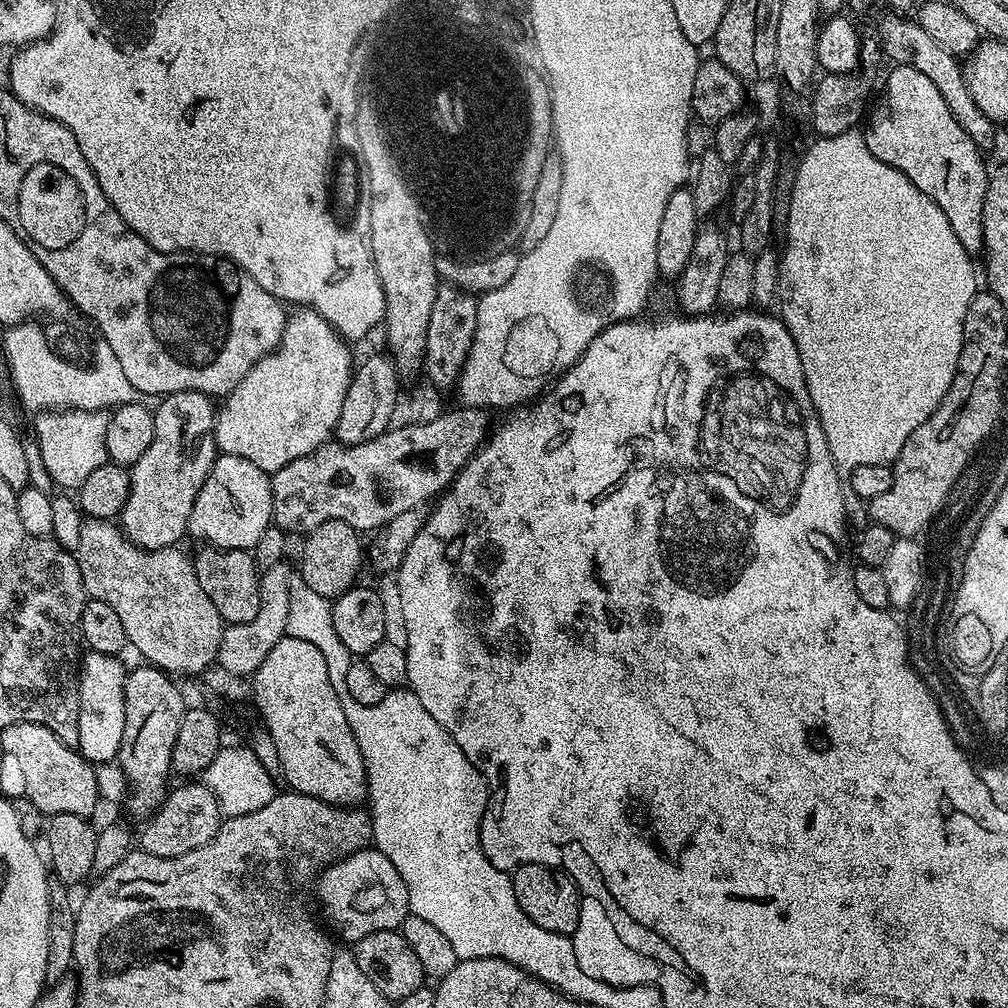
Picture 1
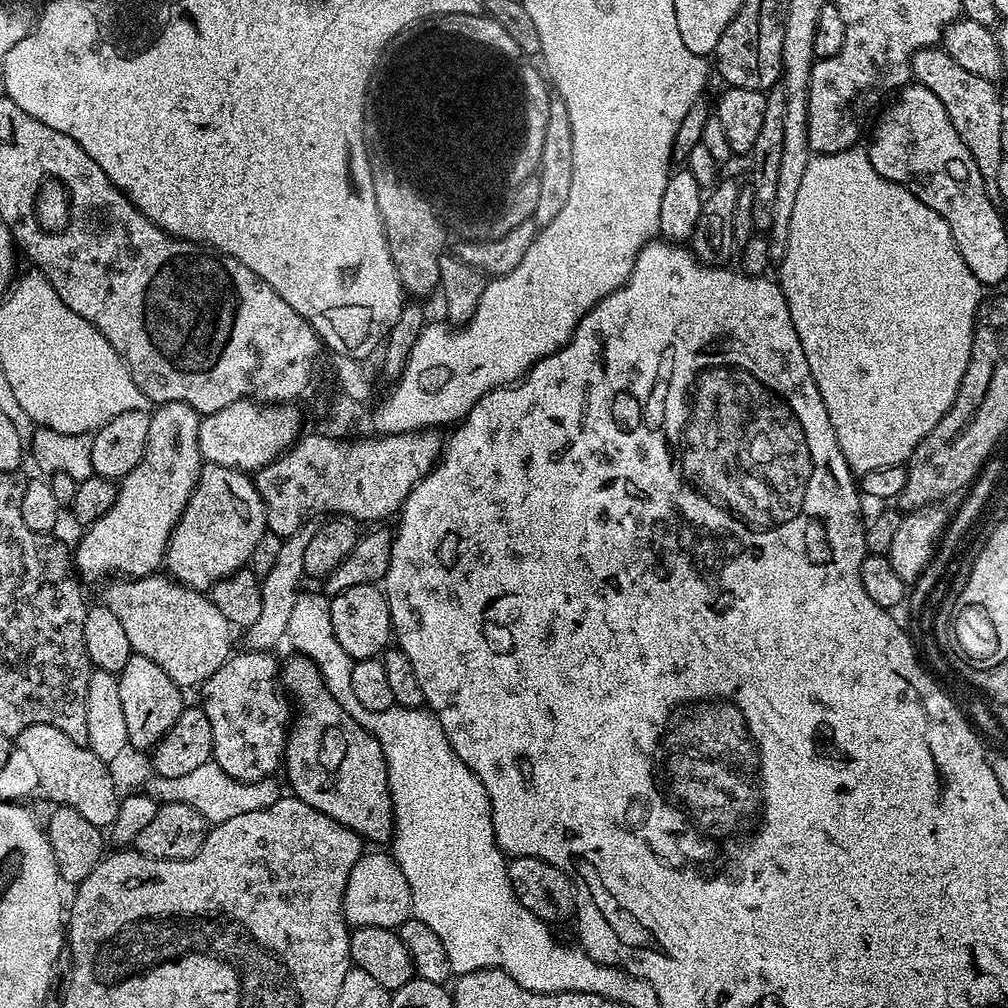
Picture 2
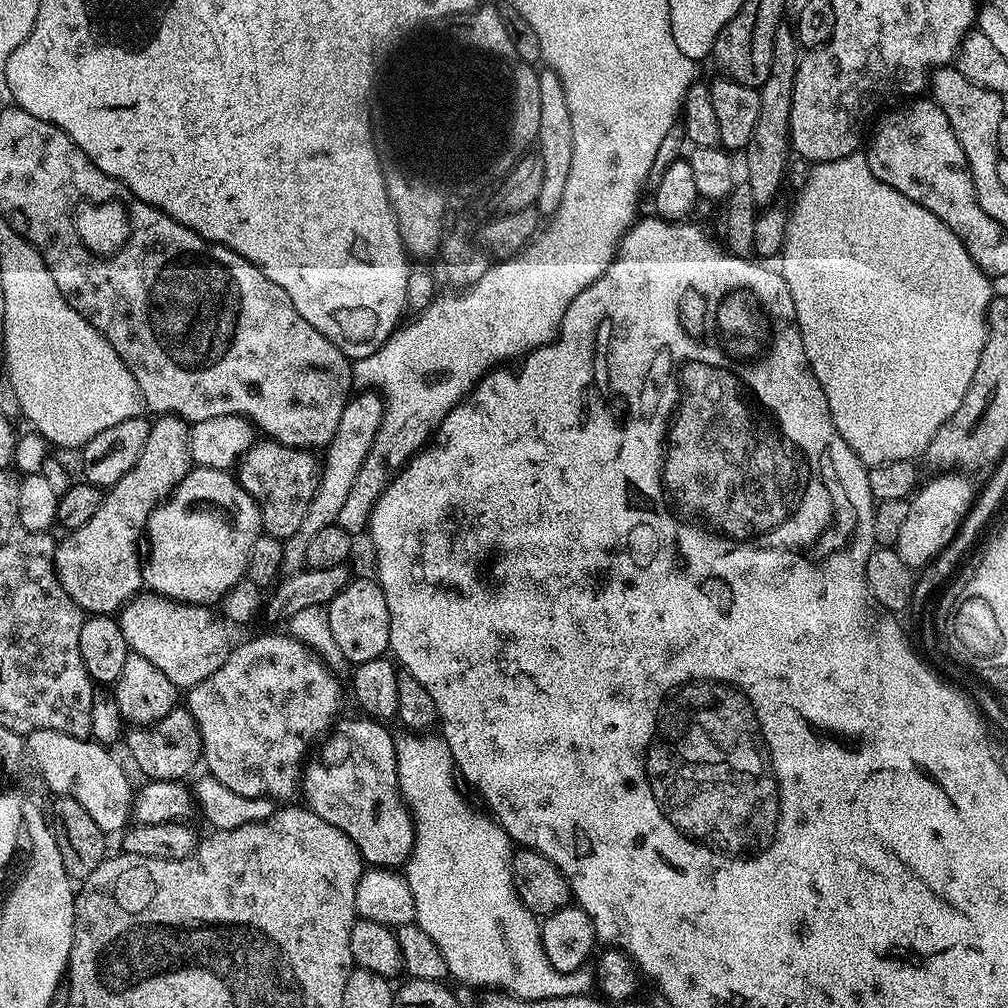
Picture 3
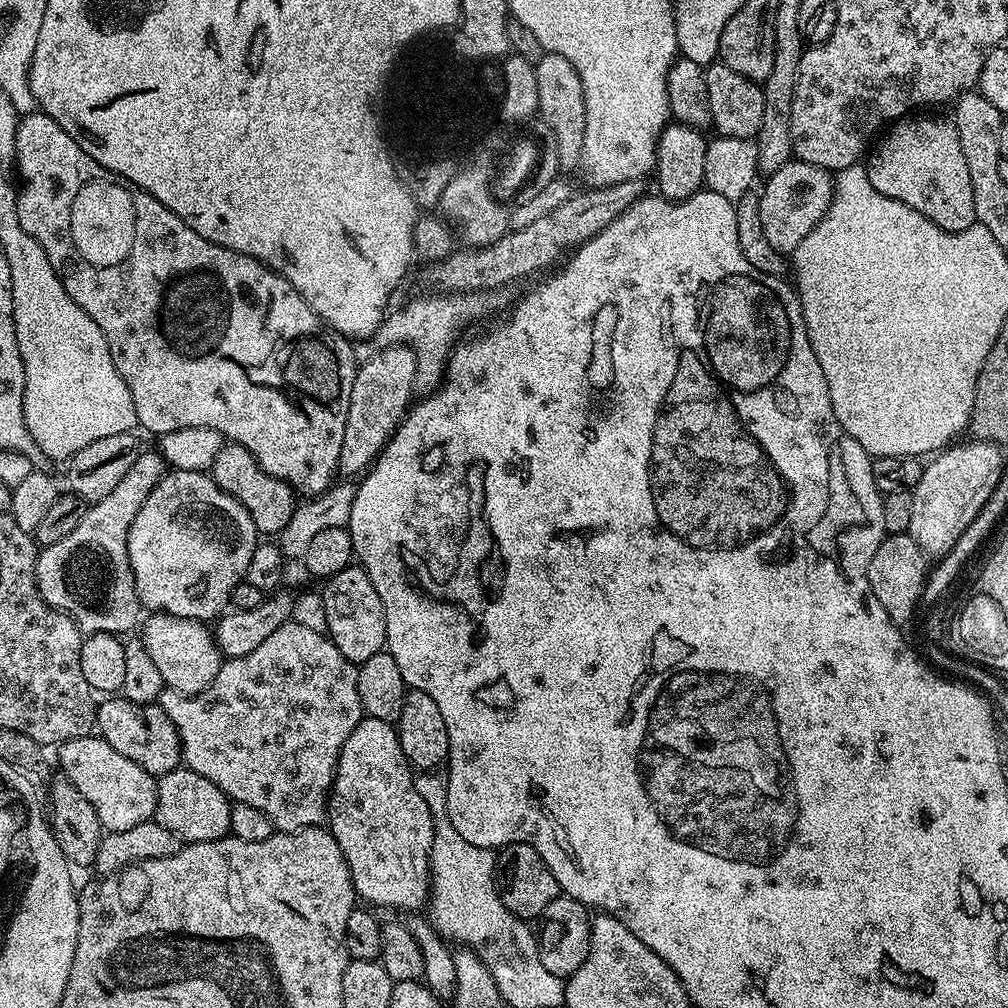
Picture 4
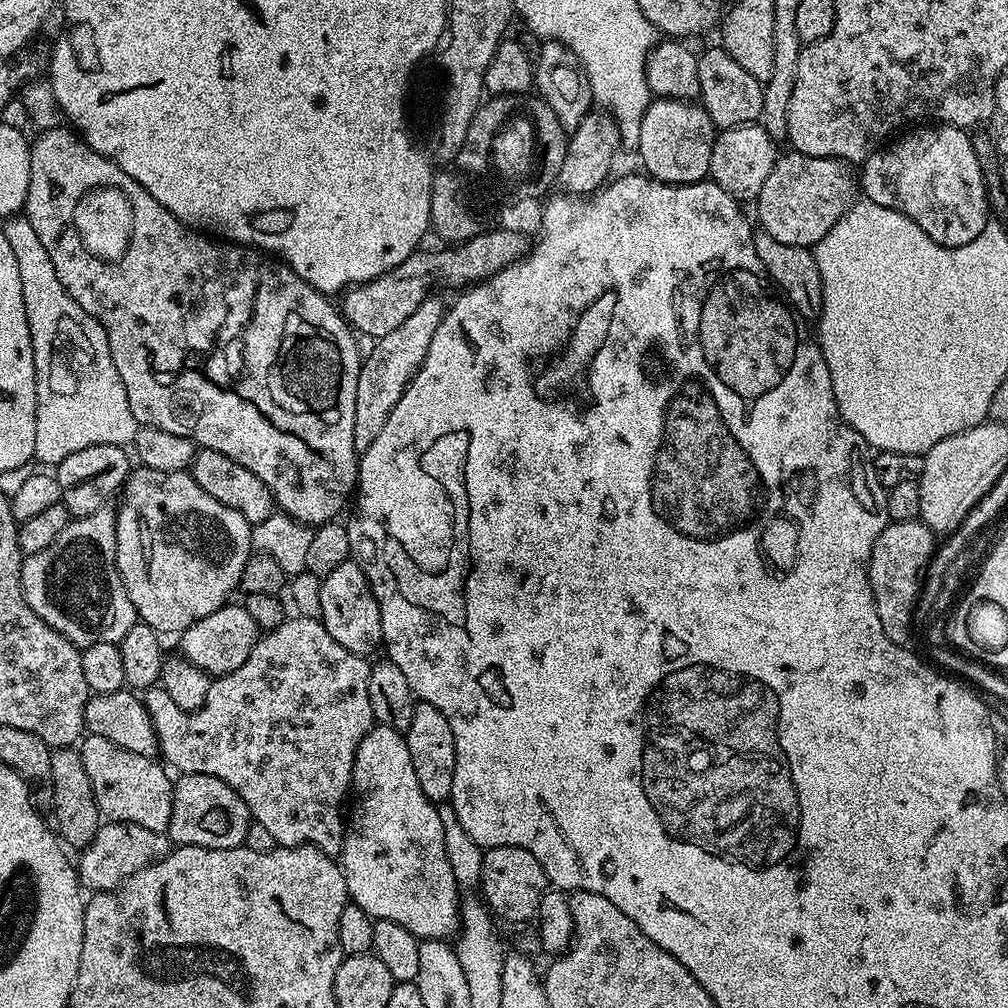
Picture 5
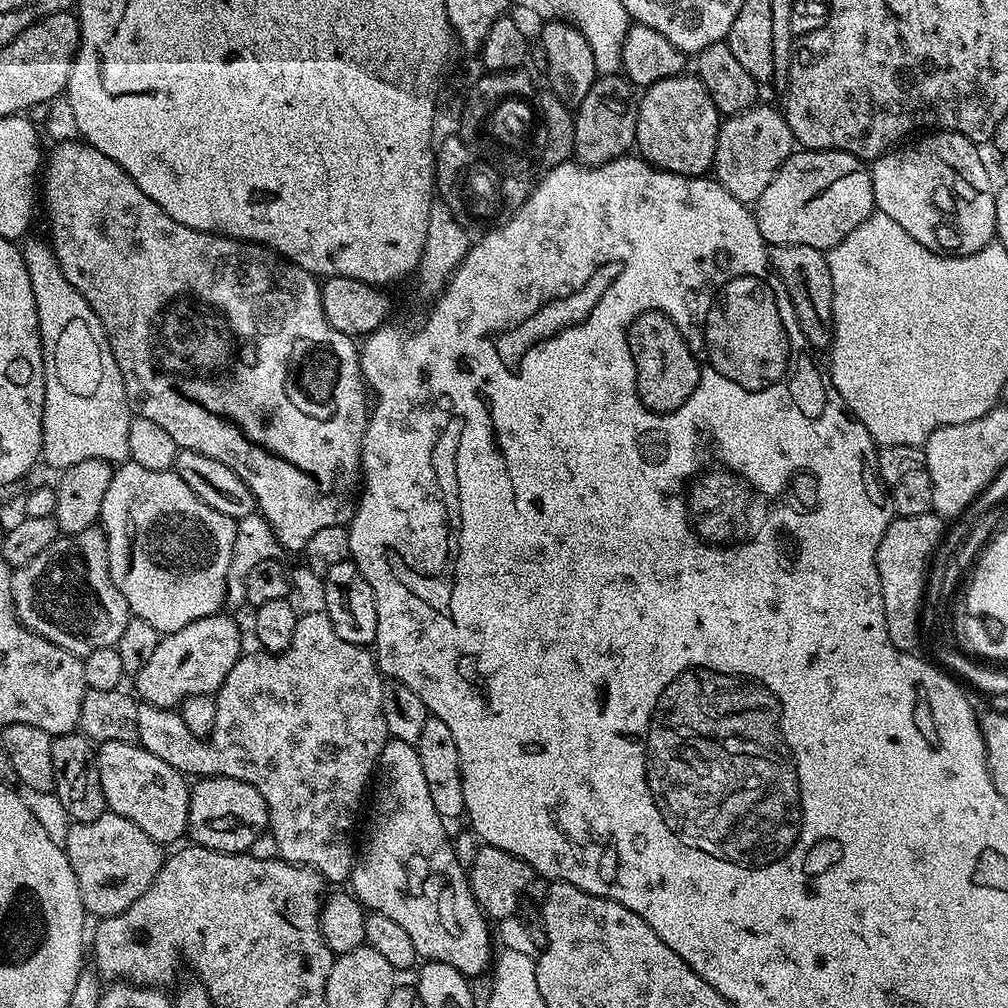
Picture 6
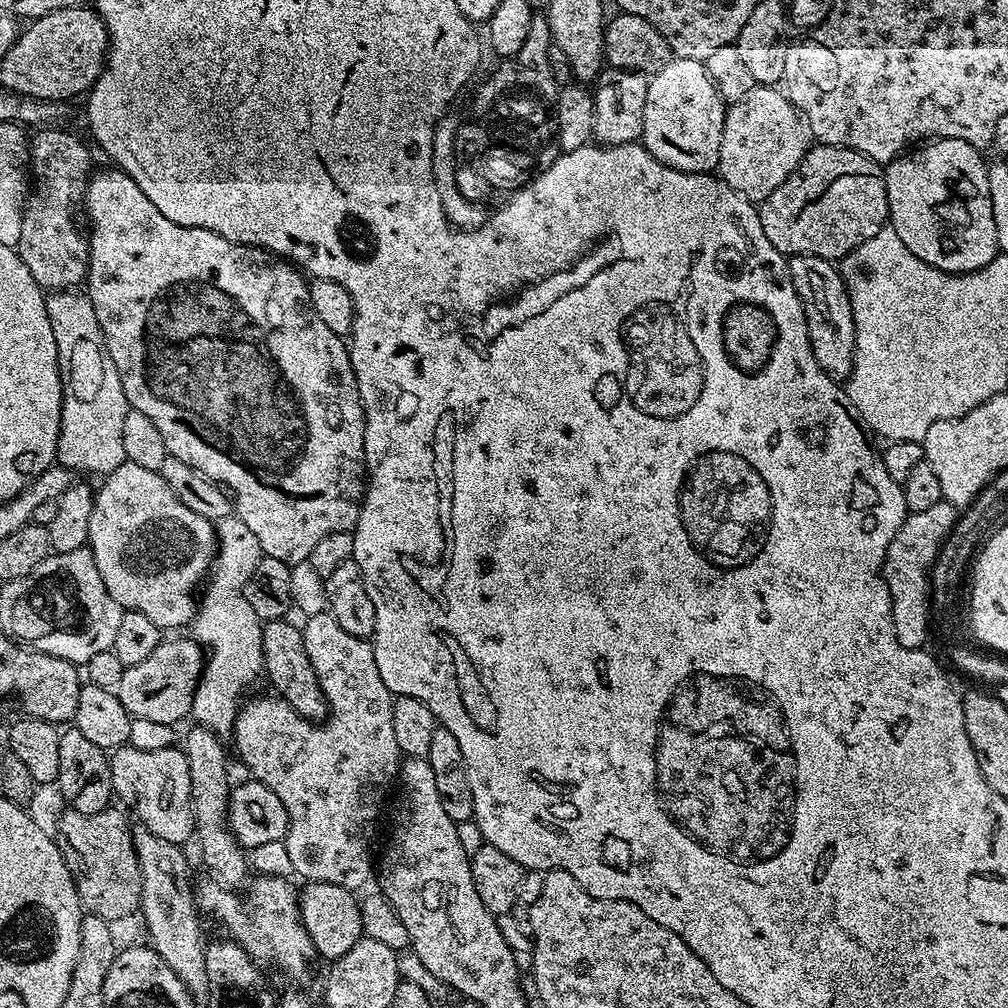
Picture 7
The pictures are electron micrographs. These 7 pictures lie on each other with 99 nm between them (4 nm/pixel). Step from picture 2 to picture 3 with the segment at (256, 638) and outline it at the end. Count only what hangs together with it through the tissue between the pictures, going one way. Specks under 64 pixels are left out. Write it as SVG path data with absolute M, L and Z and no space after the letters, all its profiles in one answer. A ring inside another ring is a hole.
M360 390L349 399L342 410L342 418L338 422L338 430L334 430L334 438L323 449L322 467L316 482L316 493L306 510L306 518L302 518L302 526L298 526L290 539L284 541L284 567L288 570L300 570L305 567L306 546L318 530L337 523L340 519L342 505L358 478L358 470L362 470L362 462L366 454L370 454L370 446L374 446L374 438L380 433L384 418L384 398L376 390Z

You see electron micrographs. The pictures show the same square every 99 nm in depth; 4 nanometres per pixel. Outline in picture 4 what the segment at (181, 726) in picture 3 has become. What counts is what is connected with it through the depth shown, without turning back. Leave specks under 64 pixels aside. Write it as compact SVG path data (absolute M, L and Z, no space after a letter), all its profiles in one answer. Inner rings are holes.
M112 694L101 699L96 706L95 731L118 750L130 762L138 762L142 770L159 778L170 770L181 767L180 739L178 730L161 710L159 703L139 704L130 702L122 694Z

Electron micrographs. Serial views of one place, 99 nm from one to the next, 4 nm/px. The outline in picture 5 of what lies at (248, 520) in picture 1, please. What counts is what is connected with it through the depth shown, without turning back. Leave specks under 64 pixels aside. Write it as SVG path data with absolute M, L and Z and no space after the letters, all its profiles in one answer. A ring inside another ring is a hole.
M143 466L137 467L125 480L119 500L120 504L118 503L116 508L116 541L118 542L116 565L118 566L118 574L126 586L126 594L130 594L130 602L134 602L137 617L143 623L148 624L154 631L161 634L167 634L167 632L179 634L186 631L194 622L206 618L206 614L214 614L214 610L229 603L231 596L228 595L239 589L242 566L246 566L249 556L254 551L252 525L246 522L246 518L242 518L242 514L238 514L238 510L230 510L230 506L222 506L222 502L218 502L218 498L210 498L210 494L206 494L206 490L202 490L202 486L198 486L198 482L194 482L191 471L163 472L162 470L150 470Z

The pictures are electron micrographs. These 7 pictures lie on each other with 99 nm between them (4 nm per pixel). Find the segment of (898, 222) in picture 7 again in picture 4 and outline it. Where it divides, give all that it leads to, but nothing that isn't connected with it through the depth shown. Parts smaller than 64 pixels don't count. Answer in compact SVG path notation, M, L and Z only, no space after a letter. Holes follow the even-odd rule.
M928 114L901 118L879 137L880 145L878 140L866 160L870 186L878 194L918 210L918 214L930 218L942 230L961 232L977 223L974 190L970 190L970 170L962 155L962 142L951 119L935 120L924 115Z

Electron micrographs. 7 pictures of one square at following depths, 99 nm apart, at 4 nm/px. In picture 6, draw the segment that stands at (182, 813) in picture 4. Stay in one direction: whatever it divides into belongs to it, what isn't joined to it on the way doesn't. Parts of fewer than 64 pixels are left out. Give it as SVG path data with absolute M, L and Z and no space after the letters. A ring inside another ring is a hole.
M205 776L197 779L191 785L188 794L188 831L187 835L192 836L191 843L201 848L209 848L215 852L243 852L257 843L256 836L260 836L269 831L268 827L268 807L266 798L258 794L254 786L246 782L238 782L238 778L229 776Z

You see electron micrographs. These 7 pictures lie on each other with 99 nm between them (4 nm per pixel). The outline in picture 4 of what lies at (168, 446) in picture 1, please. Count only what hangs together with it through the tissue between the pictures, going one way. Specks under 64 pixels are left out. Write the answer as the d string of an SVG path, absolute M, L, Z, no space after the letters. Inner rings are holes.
M141 451L134 466L126 470L118 486L106 498L89 503L82 514L82 522L62 538L62 542L45 544L36 557L36 585L42 598L54 610L72 617L81 633L111 632L128 634L141 619L142 605L128 557L128 535L142 502L166 471L159 451Z

